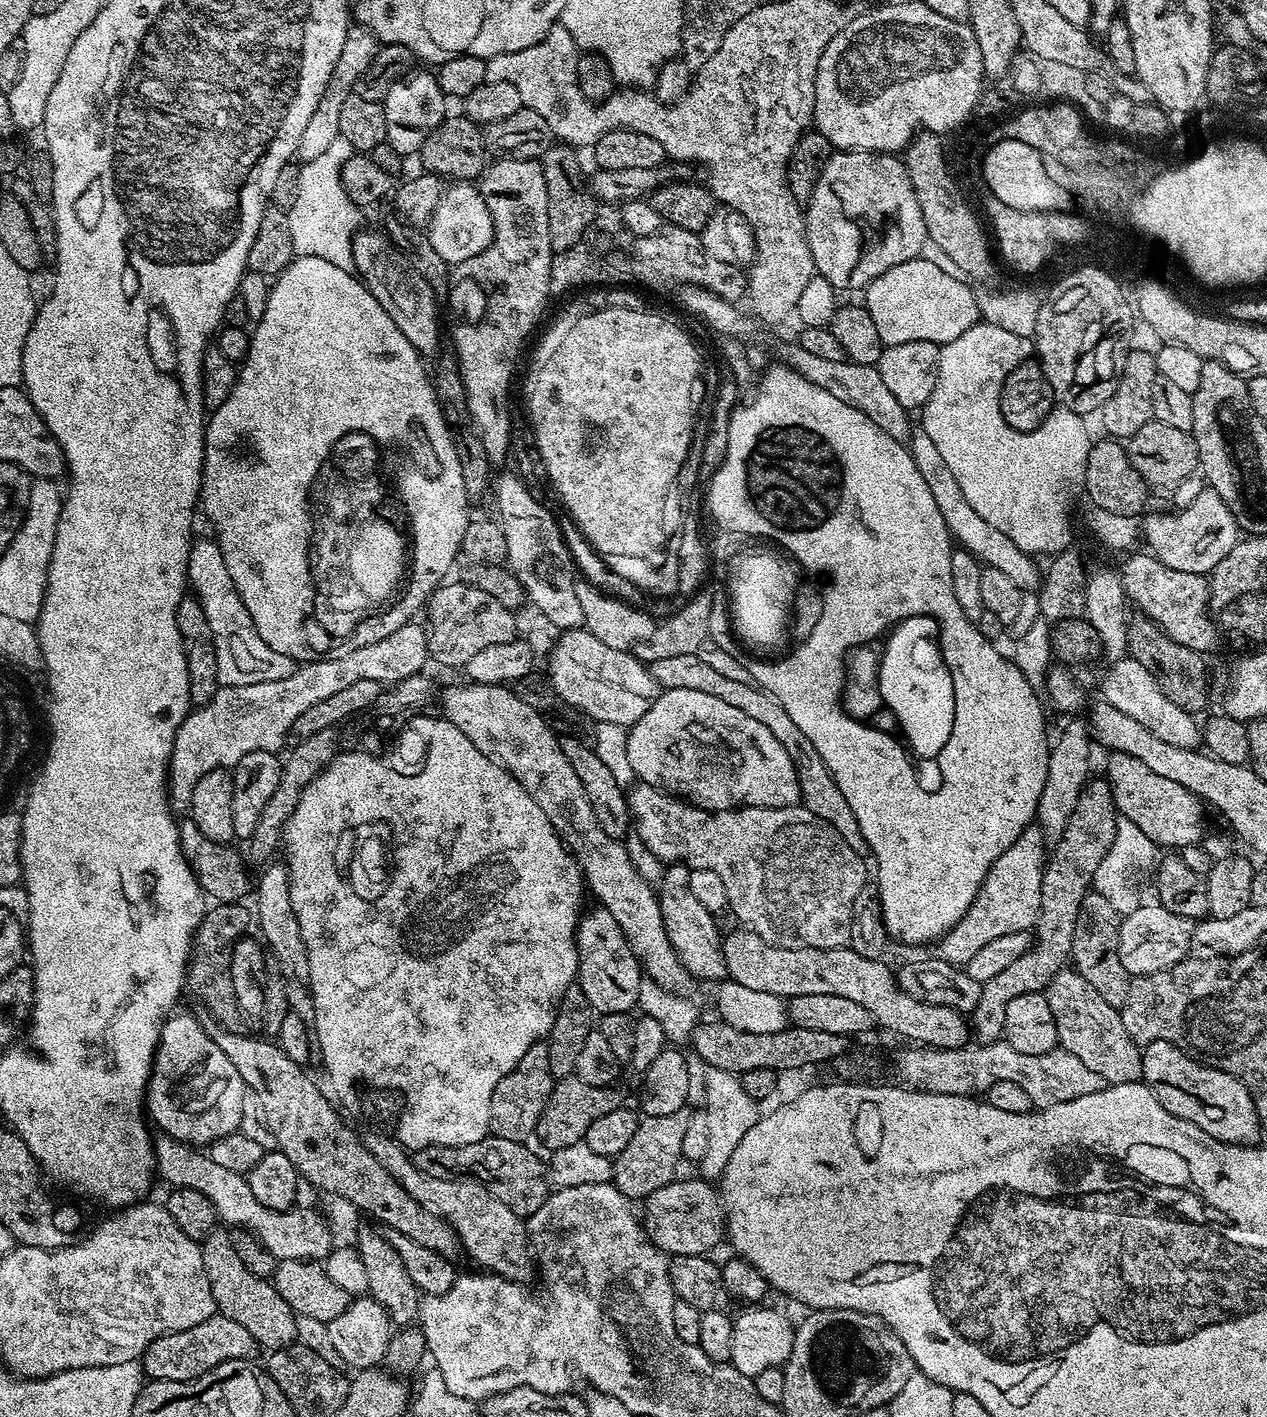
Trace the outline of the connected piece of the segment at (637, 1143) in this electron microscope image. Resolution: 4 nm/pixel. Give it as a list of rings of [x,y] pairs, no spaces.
[[[680,1111],[668,1117],[648,1117],[641,1119],[634,1138],[626,1145],[626,1150],[614,1158],[611,1183],[617,1190],[626,1194],[633,1202],[640,1202],[654,1194],[662,1186],[677,1179],[676,1167],[682,1164],[682,1138],[685,1137],[689,1113]]]

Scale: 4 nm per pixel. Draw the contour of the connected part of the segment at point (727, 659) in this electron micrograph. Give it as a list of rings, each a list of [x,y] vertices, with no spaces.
[[[700,590],[691,598],[685,599],[685,604],[669,620],[661,619],[657,623],[654,634],[650,634],[650,638],[646,638],[646,642],[638,642],[630,651],[632,655],[637,656],[639,660],[643,660],[649,666],[658,658],[678,658],[678,654],[694,654],[698,658],[702,658],[702,662],[709,664],[712,669],[718,670],[718,674],[722,674],[726,678],[734,678],[734,682],[751,684],[754,680],[754,673],[746,670],[746,666],[742,666],[742,662],[738,662],[738,658],[730,655],[727,648],[719,648],[710,638],[708,619],[712,609],[713,593],[706,591]]]

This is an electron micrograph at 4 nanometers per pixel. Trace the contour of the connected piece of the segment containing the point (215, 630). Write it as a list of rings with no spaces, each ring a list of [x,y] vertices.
[[[193,539],[188,559],[188,584],[191,591],[192,588],[196,591],[195,599],[206,614],[206,622],[210,622],[212,644],[218,654],[218,678],[221,685],[246,686],[254,682],[274,682],[294,671],[294,661],[278,654],[278,650],[270,650],[270,646],[262,642],[262,634],[258,634],[254,618],[250,618],[250,610],[246,610],[234,586],[234,578],[230,578],[226,562],[222,562],[222,550],[215,539]]]

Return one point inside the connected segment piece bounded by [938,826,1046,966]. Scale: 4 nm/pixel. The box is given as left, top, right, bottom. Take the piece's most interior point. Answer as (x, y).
(1009, 901)

